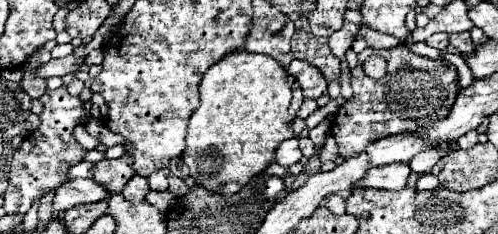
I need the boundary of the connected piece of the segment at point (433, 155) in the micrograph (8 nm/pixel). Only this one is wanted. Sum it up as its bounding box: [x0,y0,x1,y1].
[410,142,458,174]

